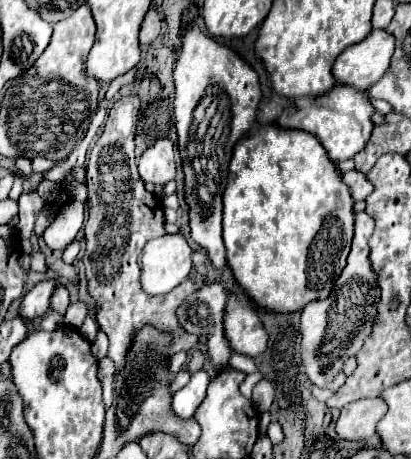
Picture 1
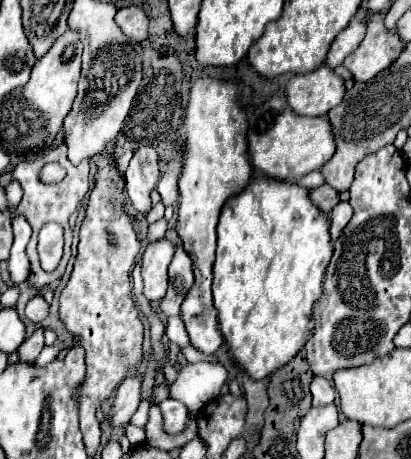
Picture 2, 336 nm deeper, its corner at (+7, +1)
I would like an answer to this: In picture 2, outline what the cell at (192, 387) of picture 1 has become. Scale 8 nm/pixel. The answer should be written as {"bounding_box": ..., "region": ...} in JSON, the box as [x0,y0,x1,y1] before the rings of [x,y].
{"bounding_box":[160,398,188,434],"region":[[[168,398],[160,404],[160,408],[162,408],[162,416],[164,416],[164,428],[168,432],[176,434],[176,432],[184,430],[186,420],[188,420],[188,408],[182,402]]]}

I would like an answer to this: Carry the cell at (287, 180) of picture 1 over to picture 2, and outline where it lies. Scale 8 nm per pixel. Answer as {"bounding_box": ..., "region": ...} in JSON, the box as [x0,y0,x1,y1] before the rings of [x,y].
{"bounding_box":[212,176,332,378],"region":[[[254,176],[250,180],[250,184],[230,196],[222,208],[220,214],[220,222],[218,222],[218,250],[216,250],[216,262],[214,262],[214,284],[212,284],[212,292],[214,292],[214,306],[218,310],[218,322],[220,322],[220,330],[224,334],[224,340],[230,348],[230,354],[234,356],[234,360],[238,360],[238,364],[254,378],[266,378],[268,374],[272,374],[274,370],[278,370],[282,364],[290,362],[296,352],[304,346],[304,342],[308,340],[310,330],[314,328],[312,324],[312,306],[314,302],[320,298],[322,294],[322,282],[324,282],[324,274],[328,268],[328,262],[332,258],[332,238],[330,238],[330,218],[328,214],[324,214],[312,200],[310,200],[310,192],[304,186],[296,186],[290,184],[286,180],[276,180],[276,178],[268,178],[268,176]]]}

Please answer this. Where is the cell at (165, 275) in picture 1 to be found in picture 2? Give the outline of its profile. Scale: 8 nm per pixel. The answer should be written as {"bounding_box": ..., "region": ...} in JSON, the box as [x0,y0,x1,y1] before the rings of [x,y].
{"bounding_box":[142,238,176,302],"region":[[[162,238],[158,242],[150,242],[142,252],[142,280],[144,280],[144,296],[154,302],[162,300],[168,286],[168,264],[176,252],[176,244]]]}

